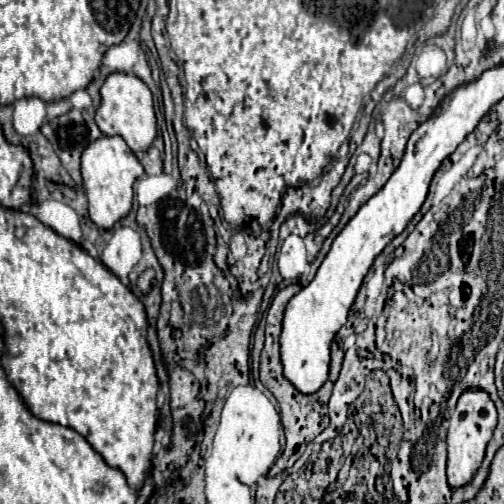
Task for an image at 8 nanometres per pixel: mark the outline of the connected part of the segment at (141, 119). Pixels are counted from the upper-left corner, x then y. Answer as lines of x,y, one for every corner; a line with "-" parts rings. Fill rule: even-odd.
112,72
100,88
100,106
96,108
96,124
106,136
114,134
122,136
132,152
146,150
156,138
156,116
152,104
154,104
152,92
138,76

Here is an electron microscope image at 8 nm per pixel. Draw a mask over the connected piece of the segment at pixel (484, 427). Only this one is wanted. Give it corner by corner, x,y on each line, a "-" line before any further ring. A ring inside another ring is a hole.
468,388
458,398
456,408
450,414
448,428
448,482
450,486
462,486
472,480
472,474
482,464
486,444
492,438
492,432
498,424
498,412
488,392
478,388

